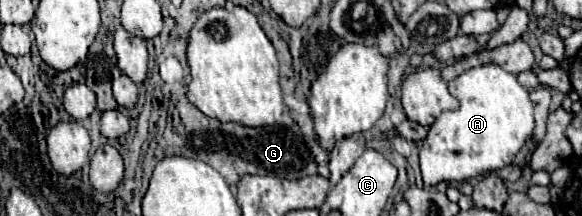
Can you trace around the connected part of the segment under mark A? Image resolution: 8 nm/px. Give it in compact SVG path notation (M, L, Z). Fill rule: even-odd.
M499 65L471 67L447 85L449 93L459 101L459 109L443 113L429 127L421 145L420 170L427 187L441 181L467 181L507 167L531 138L535 126L529 91Z

